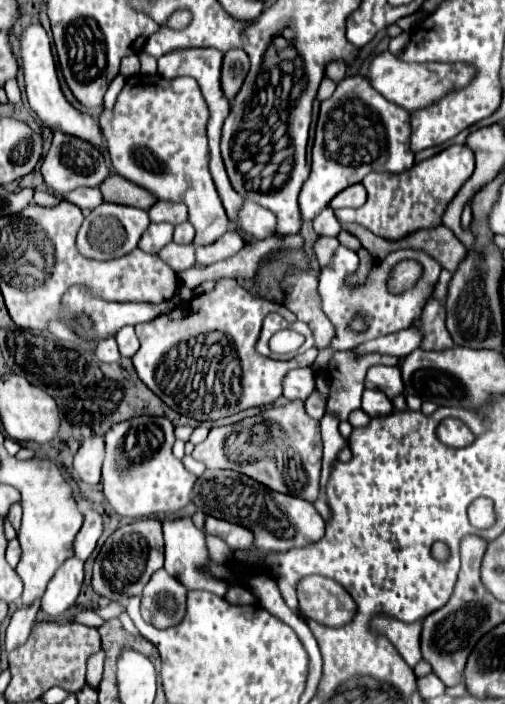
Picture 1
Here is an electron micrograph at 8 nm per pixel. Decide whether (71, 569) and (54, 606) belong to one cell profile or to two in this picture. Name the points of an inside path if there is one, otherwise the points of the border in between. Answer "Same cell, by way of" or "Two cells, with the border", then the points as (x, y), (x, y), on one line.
Same cell, by way of (67, 588)

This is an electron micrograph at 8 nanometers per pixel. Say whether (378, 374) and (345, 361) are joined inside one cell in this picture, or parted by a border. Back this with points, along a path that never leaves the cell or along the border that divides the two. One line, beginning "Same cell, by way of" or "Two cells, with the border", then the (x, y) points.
Two cells, with the border (366, 389), (366, 386), (364, 386), (364, 380), (366, 380), (366, 372), (370, 366), (373, 366), (377, 363), (385, 364), (388, 366), (398, 366)

